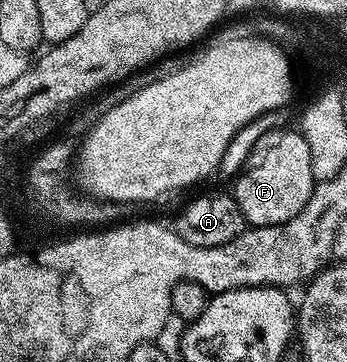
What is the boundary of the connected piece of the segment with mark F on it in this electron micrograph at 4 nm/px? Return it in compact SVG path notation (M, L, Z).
M292 131L282 134L261 155L260 162L250 166L237 179L234 196L249 226L281 225L294 219L294 215L306 207L306 199L310 199L316 182L314 167L310 167L310 146L299 131Z

